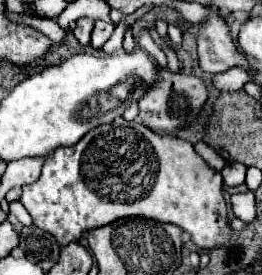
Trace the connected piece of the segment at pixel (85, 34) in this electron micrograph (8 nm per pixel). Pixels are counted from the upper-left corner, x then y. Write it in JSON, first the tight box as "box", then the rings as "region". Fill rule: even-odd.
{"box":[74,18,94,44],"region":[[[80,18],[80,20],[76,22],[74,36],[78,38],[78,42],[80,42],[80,44],[90,44],[92,28],[94,28],[94,20],[90,20],[90,18]]]}

